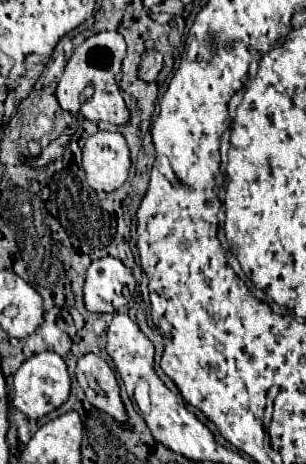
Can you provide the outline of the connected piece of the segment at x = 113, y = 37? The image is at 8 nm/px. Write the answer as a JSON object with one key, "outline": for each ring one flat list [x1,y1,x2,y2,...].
{"outline":[[99,32,91,38,87,38,81,46,75,48,71,60,67,62,67,68,59,80,59,86,57,86,57,100,59,100,59,106,71,114,77,114,81,108,79,108,79,94,83,92,85,86,95,86,99,88,101,86,101,92,105,92,105,100,107,100,107,110,109,110,109,116,107,120,113,122,113,124,121,124,121,122,127,122,129,114,127,114,127,108,125,108,125,102,119,94,119,86,115,82,115,74,121,70,121,60,125,56,125,40,119,32]]}

